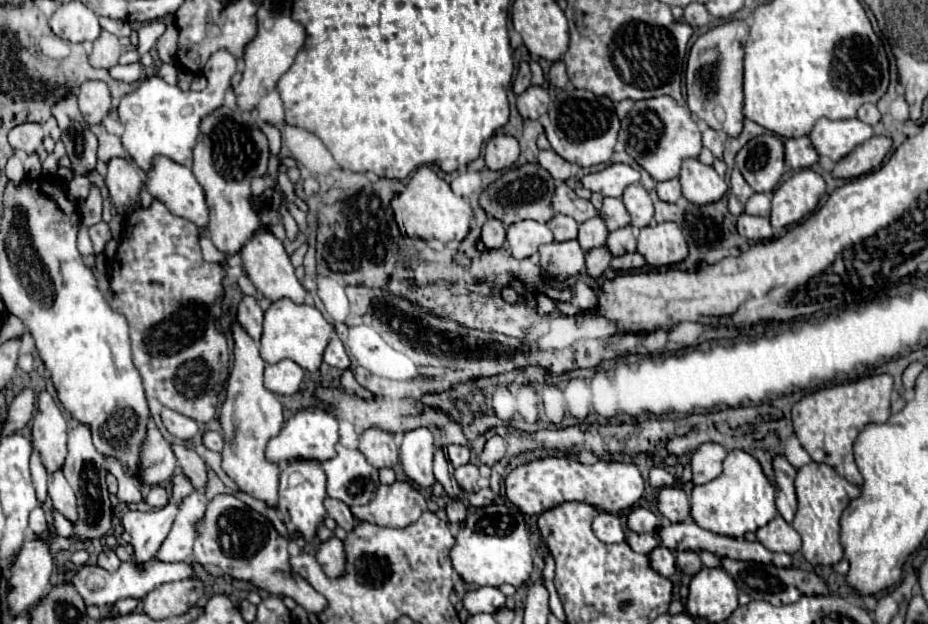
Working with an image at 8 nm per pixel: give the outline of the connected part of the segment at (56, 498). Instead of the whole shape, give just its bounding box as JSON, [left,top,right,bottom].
[49,470,77,524]

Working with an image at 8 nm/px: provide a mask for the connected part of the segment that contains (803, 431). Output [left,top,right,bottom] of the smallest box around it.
[793,374,893,486]

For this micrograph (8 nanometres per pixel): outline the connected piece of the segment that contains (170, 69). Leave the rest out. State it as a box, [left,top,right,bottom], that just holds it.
[159,64,177,84]

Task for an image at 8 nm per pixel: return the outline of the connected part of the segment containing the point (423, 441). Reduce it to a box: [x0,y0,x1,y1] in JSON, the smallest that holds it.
[399,428,435,488]

